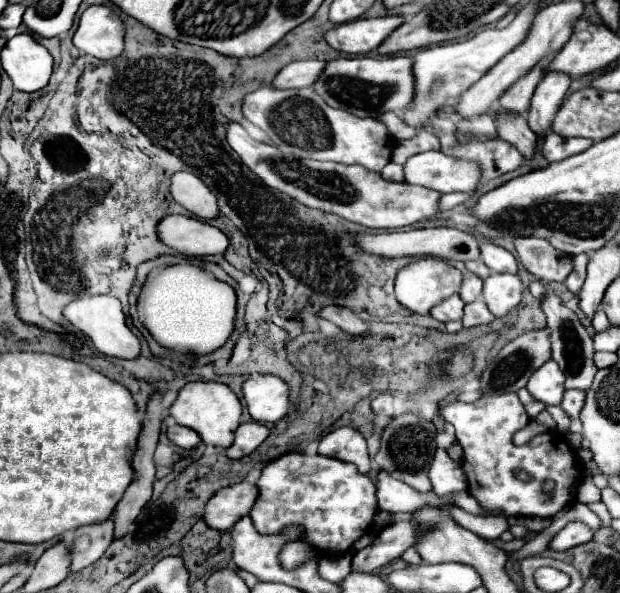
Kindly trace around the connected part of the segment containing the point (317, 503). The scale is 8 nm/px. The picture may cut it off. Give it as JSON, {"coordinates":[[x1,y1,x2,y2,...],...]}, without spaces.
{"coordinates":[[287,452,269,460,255,482,259,496,249,512,259,534,279,534,287,526,303,526,303,540,317,552,347,552,367,534,377,514,375,484,355,464,321,454]]}

